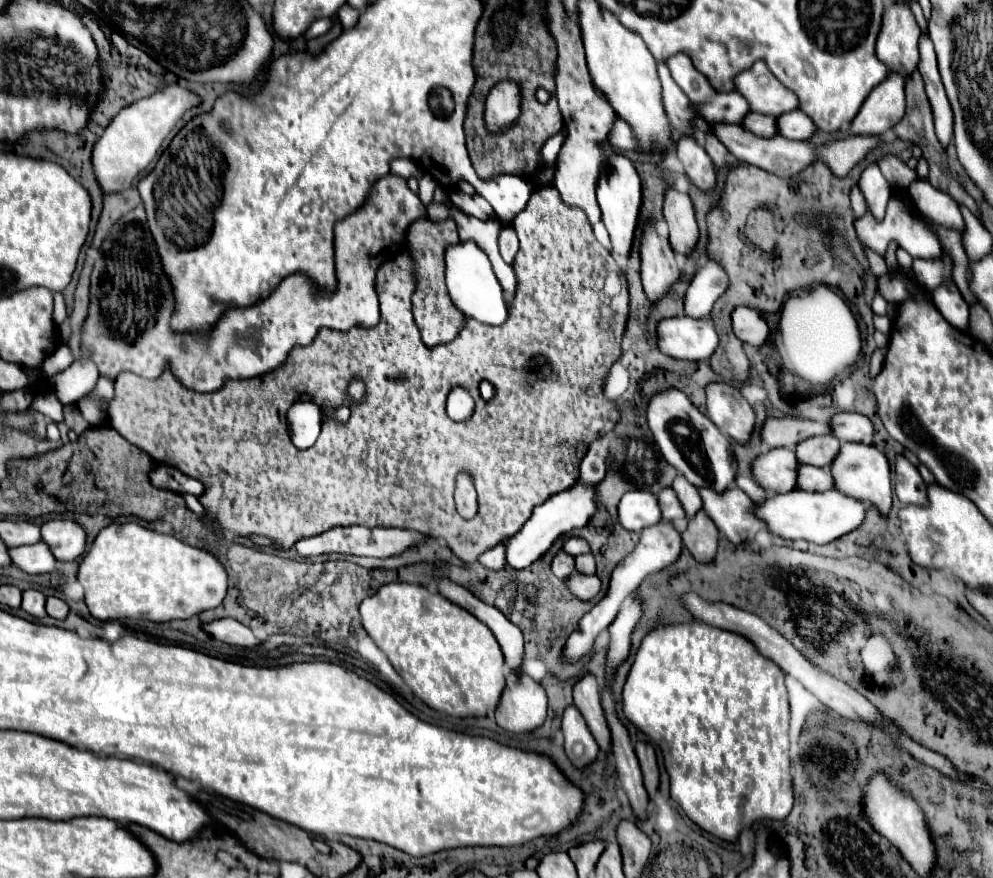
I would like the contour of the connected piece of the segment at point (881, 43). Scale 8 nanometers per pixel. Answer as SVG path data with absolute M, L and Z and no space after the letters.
M886 3L882 29L876 41L876 57L884 61L892 73L904 79L918 67L918 23L906 3Z

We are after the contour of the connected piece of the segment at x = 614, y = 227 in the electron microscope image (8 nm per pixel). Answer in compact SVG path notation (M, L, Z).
M612 155L608 159L608 169L602 173L598 181L596 193L598 193L598 205L602 209L602 221L610 233L612 251L620 257L620 261L626 261L632 249L632 239L638 225L640 205L642 205L642 187L634 165L622 155Z

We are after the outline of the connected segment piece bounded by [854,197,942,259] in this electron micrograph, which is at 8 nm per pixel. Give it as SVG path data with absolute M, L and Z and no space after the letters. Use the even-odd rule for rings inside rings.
M896 197L890 199L888 203L888 209L886 209L886 217L882 221L876 221L870 213L866 213L862 219L854 221L854 227L856 227L856 233L858 233L858 239L874 249L876 253L884 255L886 253L886 247L890 241L896 241L900 249L908 251L912 255L912 259L940 259L942 257L942 249L940 249L940 243L938 243L938 237L934 235L934 229L924 225L920 219L914 219L910 215L910 211L904 207L904 203Z

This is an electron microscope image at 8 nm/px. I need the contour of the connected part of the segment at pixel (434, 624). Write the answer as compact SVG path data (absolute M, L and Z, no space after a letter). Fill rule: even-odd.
M388 583L382 585L376 595L362 601L360 615L366 633L386 653L388 661L412 689L412 693L430 709L452 717L484 717L488 711L496 709L496 703L500 703L506 683L506 667L496 637L492 631L488 631L488 627L484 627L484 623L444 599L440 593L434 593L422 585Z

